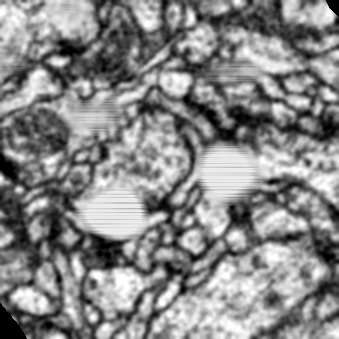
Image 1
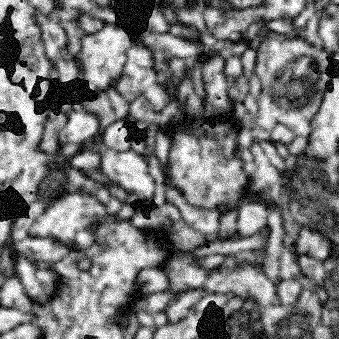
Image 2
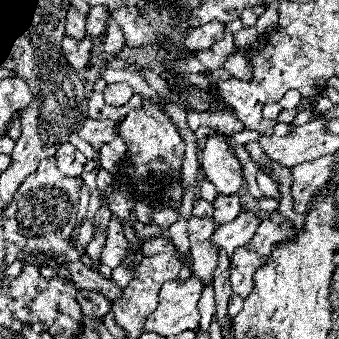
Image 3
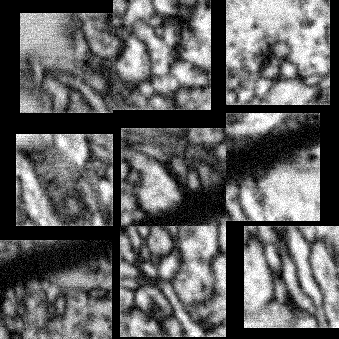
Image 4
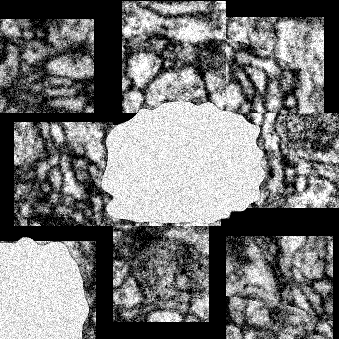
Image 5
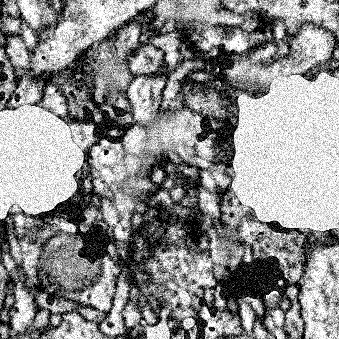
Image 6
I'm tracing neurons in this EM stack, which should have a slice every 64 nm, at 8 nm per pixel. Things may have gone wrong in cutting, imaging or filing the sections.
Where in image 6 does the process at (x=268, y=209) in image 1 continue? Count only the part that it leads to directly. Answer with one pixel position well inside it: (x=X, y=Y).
(x=308, y=51)

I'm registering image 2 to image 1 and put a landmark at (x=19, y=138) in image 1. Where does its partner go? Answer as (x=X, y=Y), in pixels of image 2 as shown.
(x=303, y=63)

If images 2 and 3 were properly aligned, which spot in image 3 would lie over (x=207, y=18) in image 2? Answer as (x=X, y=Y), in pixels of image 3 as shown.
(x=75, y=310)

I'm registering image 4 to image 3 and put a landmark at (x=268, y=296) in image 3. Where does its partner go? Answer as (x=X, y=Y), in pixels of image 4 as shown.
(x=268, y=196)

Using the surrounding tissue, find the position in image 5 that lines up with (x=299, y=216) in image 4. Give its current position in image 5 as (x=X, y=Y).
(x=307, y=46)

